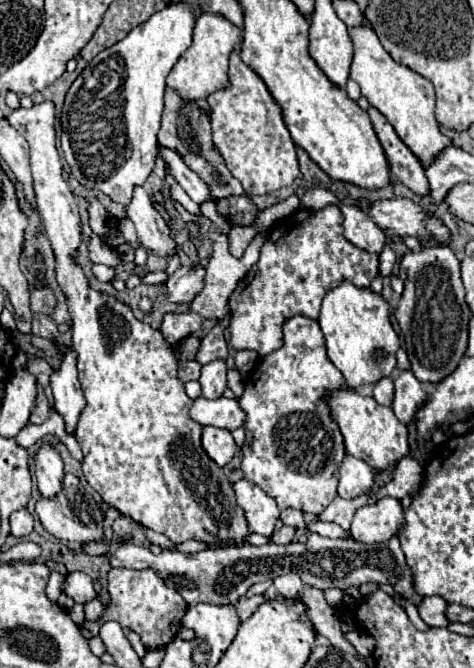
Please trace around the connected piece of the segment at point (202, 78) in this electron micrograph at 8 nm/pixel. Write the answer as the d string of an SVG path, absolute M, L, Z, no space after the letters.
M203 13L193 29L193 43L181 55L179 63L167 75L167 87L173 89L185 101L199 101L217 91L219 87L227 85L227 63L231 51L241 43L241 31L231 25L223 15Z

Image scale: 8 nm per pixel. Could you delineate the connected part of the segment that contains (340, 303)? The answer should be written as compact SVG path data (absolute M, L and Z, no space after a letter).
M343 283L325 295L319 325L325 335L327 355L343 373L347 387L359 389L363 385L375 385L383 377L393 375L397 365L395 353L401 343L389 321L389 305L381 295L375 295L371 289Z

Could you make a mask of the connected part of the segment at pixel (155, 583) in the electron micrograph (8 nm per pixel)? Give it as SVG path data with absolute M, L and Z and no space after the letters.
M111 569L107 575L107 591L109 603L103 607L103 615L97 621L85 621L81 625L81 633L85 639L93 639L95 635L99 635L103 623L117 621L121 627L135 631L143 639L145 649L161 649L173 641L187 611L187 603L179 595L179 591L169 589L153 569Z

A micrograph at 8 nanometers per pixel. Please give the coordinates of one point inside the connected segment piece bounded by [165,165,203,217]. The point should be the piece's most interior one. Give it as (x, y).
(176, 191)

